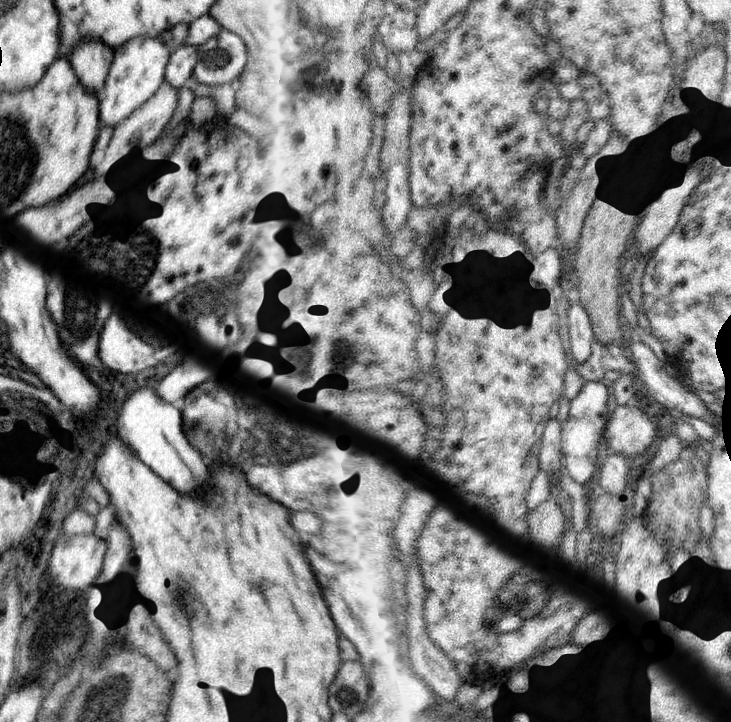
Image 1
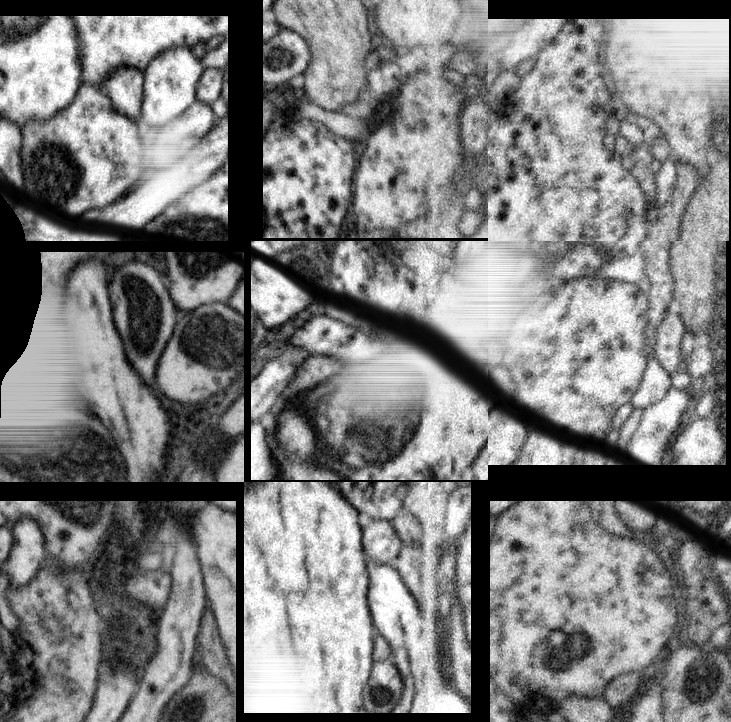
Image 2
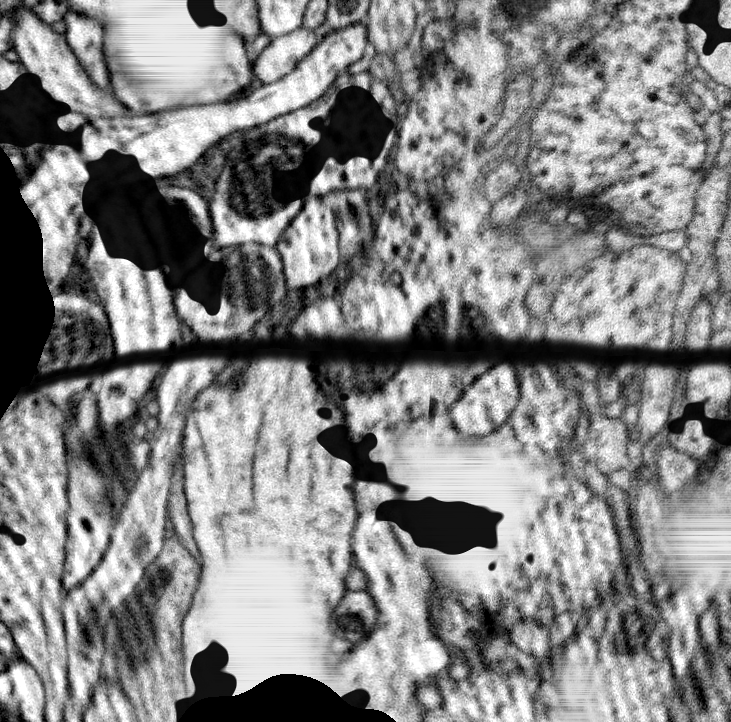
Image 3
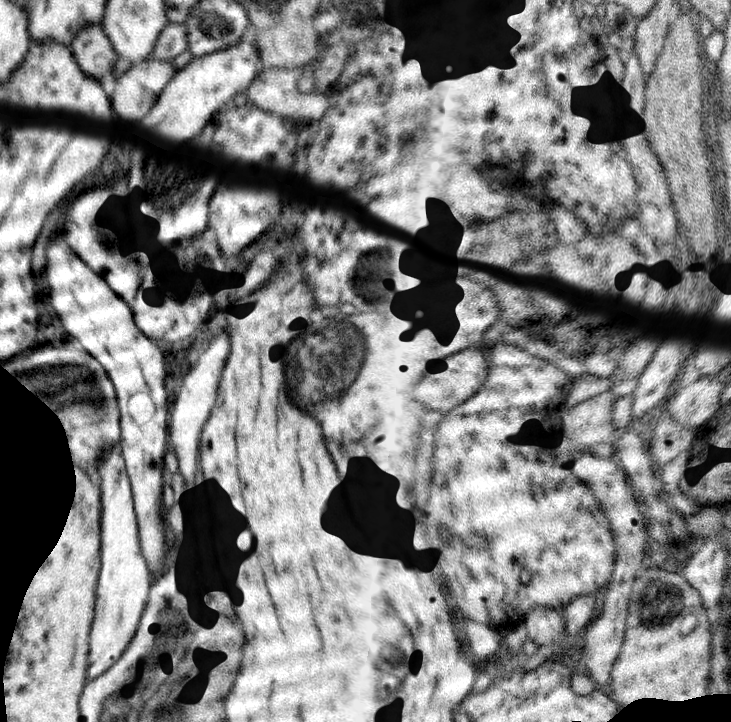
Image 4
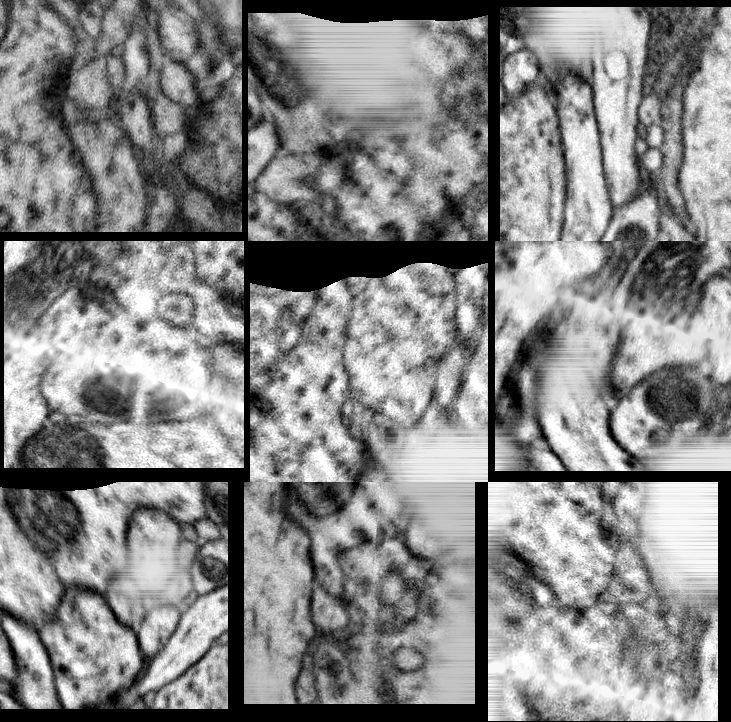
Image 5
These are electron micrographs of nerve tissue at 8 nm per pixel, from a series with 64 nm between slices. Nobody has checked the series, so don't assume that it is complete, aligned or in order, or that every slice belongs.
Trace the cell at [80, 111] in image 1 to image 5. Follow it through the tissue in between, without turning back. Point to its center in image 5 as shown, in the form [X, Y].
[93, 656]

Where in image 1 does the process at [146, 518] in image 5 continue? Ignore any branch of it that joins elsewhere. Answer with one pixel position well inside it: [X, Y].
[137, 69]

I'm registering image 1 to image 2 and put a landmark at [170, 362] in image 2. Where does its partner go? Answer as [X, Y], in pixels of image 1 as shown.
[108, 339]

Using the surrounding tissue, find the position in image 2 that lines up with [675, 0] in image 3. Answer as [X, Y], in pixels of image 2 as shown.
[588, 39]

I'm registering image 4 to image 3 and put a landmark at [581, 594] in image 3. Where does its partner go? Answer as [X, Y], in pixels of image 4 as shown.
[593, 577]

